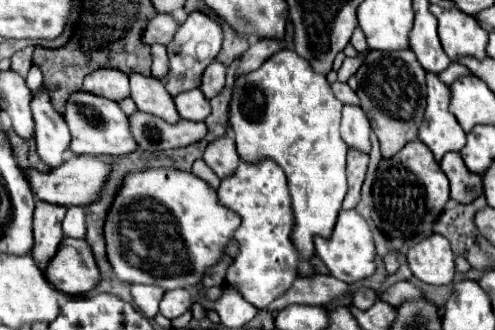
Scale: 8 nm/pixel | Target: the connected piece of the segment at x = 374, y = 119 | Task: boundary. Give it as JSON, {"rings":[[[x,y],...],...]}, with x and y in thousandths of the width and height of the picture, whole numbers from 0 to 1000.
{"rings":[[[747,152],[735,194],[723,206],[719,236],[727,255],[719,285],[731,309],[731,333],[768,424],[772,473],[788,479],[820,430],[844,412],[861,327],[861,218],[857,206],[848,206],[832,152]]]}

